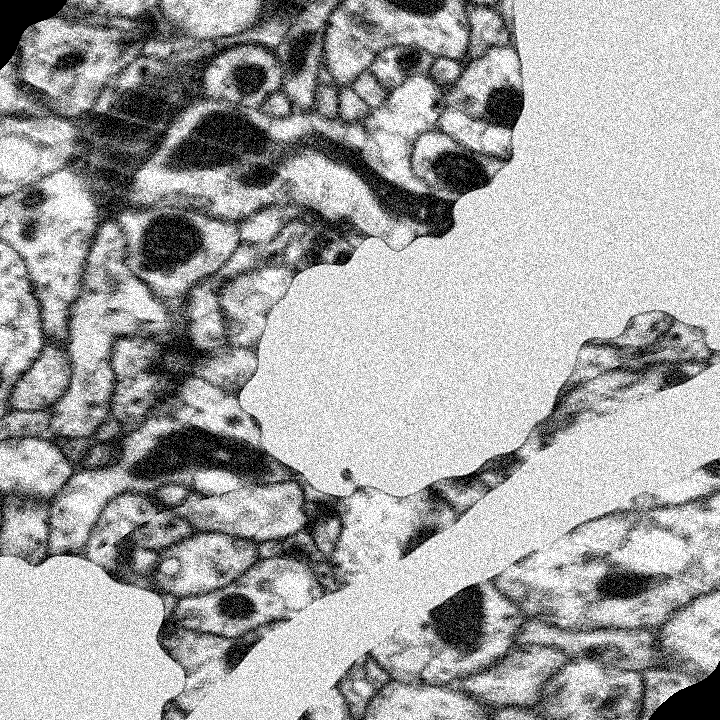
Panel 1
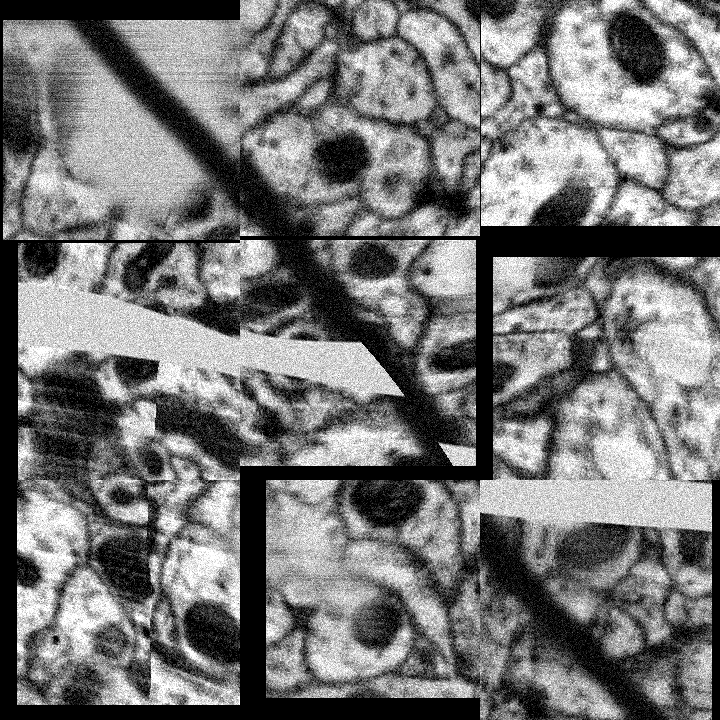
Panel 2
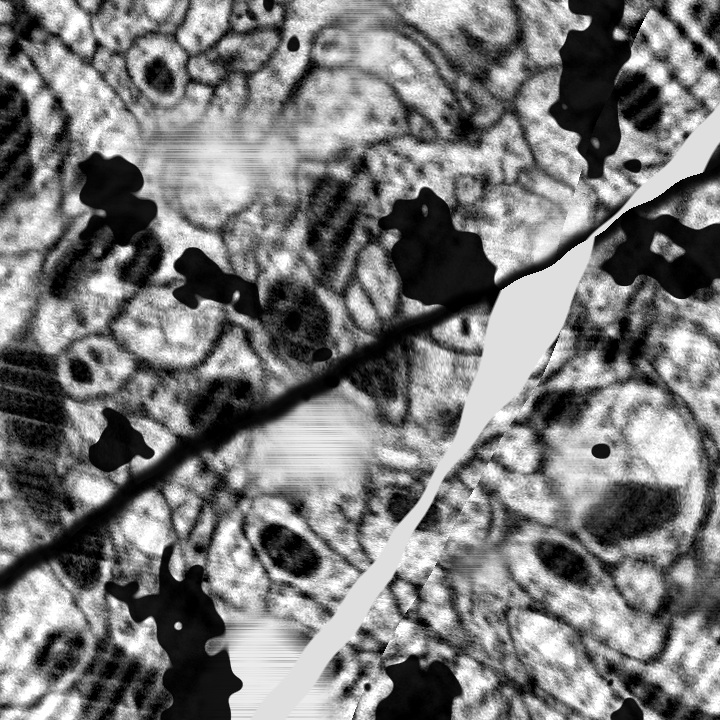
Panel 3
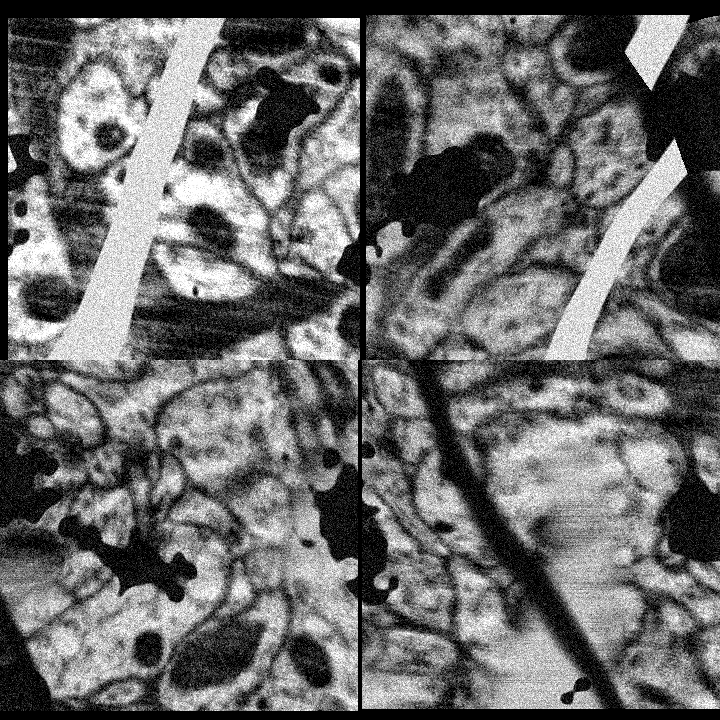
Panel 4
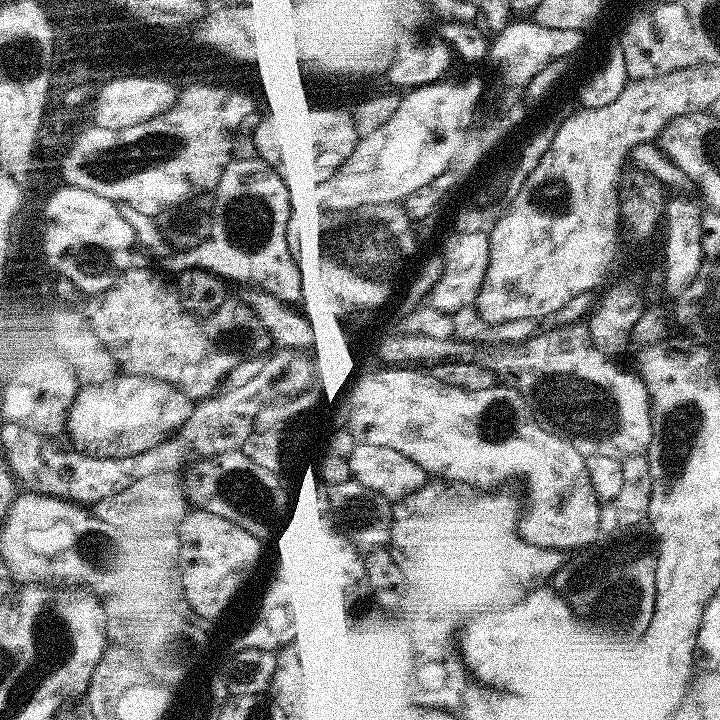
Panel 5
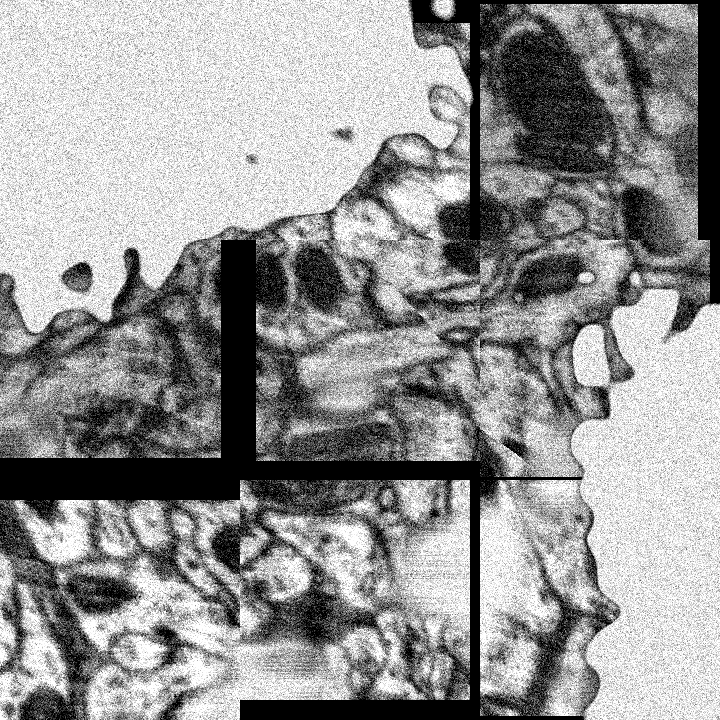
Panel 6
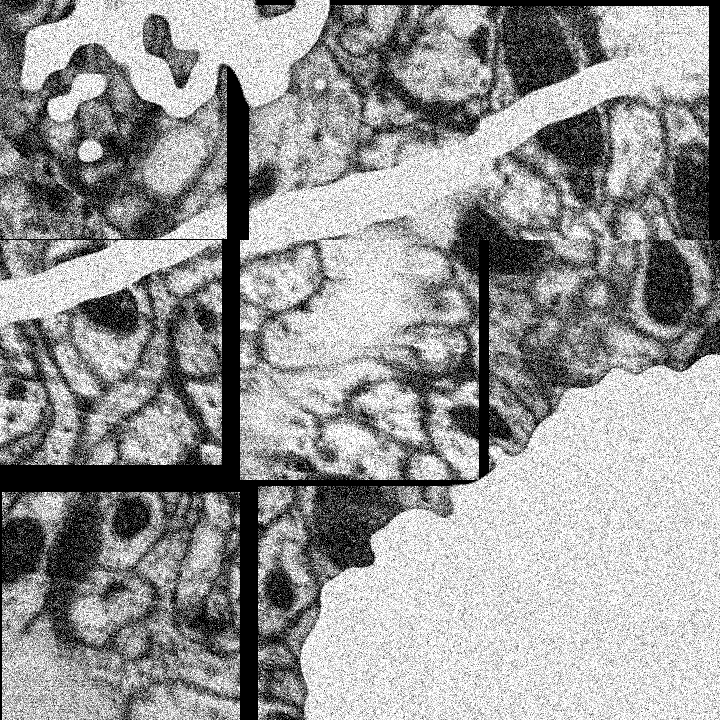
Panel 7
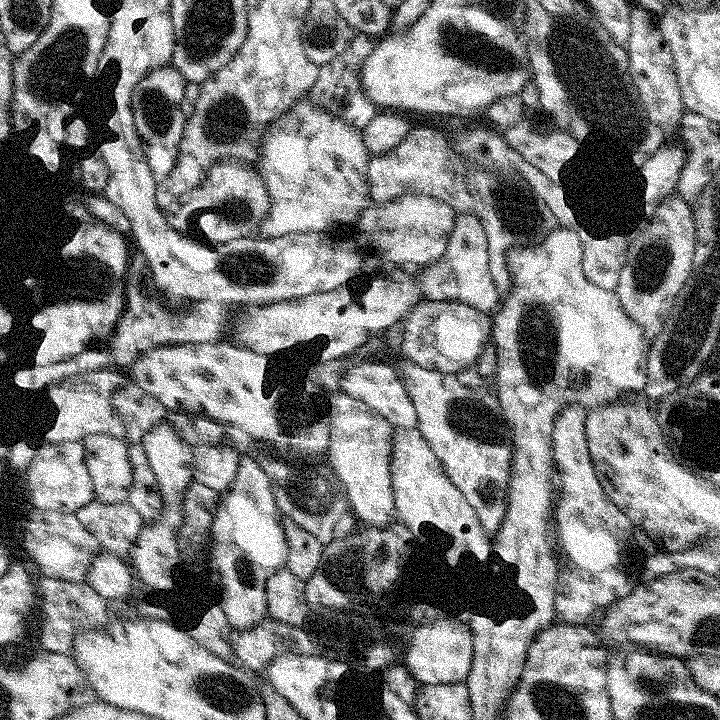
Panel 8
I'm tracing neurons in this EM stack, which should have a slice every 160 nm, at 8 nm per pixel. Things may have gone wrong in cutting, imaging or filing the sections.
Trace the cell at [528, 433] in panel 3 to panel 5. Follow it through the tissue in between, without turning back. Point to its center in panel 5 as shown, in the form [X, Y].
[467, 259]

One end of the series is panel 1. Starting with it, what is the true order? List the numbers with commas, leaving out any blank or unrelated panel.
1, 2, 3, 4, 5, 6, 7, 8

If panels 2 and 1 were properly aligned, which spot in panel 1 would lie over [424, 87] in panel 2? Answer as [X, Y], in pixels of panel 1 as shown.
[231, 568]

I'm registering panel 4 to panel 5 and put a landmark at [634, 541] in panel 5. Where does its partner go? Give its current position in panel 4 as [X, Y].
[261, 529]

